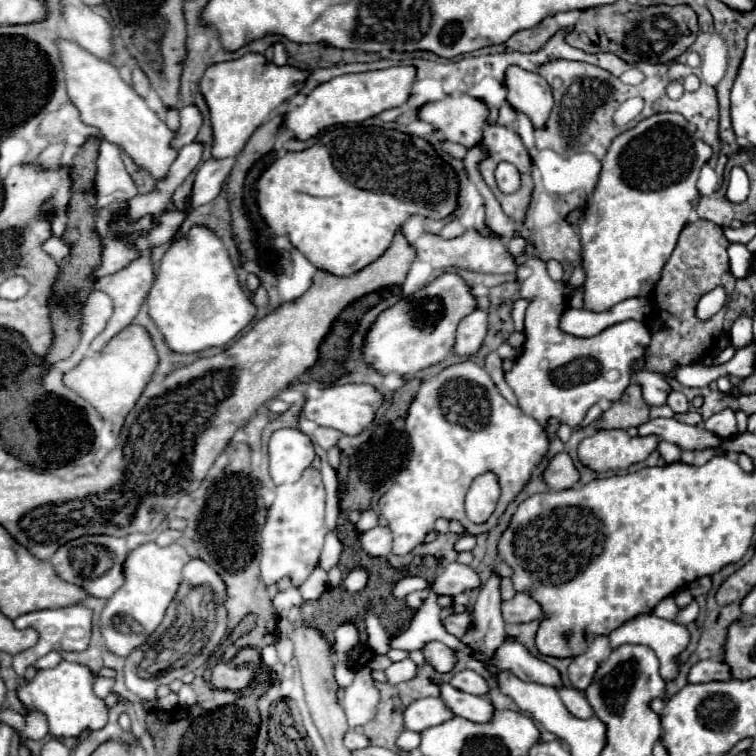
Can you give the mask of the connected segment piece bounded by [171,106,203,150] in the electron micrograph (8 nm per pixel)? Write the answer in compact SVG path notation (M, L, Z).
M185 106L185 108L181 108L179 114L181 114L181 126L175 132L175 138L171 142L171 146L177 148L177 150L187 146L187 144L191 144L195 140L197 132L201 128L201 122L203 122L201 112L199 112L197 106Z

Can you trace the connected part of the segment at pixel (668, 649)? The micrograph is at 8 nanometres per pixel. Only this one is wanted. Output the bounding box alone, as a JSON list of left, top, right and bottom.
[609,614,689,680]

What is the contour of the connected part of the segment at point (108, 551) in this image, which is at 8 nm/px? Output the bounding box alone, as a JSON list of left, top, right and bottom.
[51,536,127,598]

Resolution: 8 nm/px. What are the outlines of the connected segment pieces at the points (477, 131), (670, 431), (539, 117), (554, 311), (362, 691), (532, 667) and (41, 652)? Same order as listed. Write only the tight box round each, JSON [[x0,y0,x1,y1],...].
[[419,96,487,148],[639,418,723,450],[505,66,553,128],[505,236,647,430],[343,668,379,728],[495,642,563,688],[13,604,93,676]]

